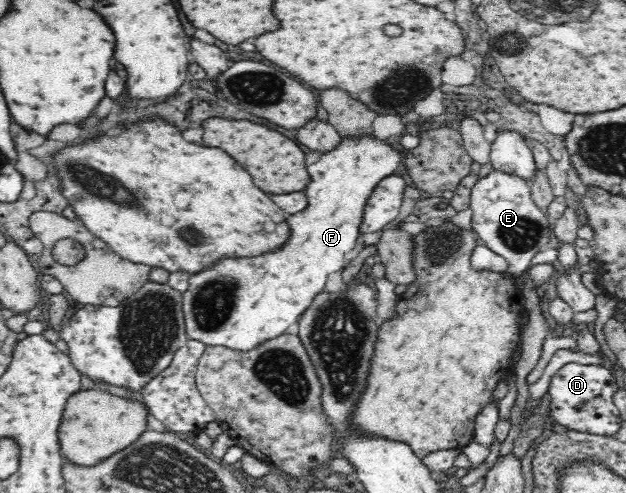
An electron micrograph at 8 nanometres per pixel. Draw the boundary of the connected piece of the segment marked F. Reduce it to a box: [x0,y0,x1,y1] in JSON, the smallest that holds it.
[182,136,400,352]

